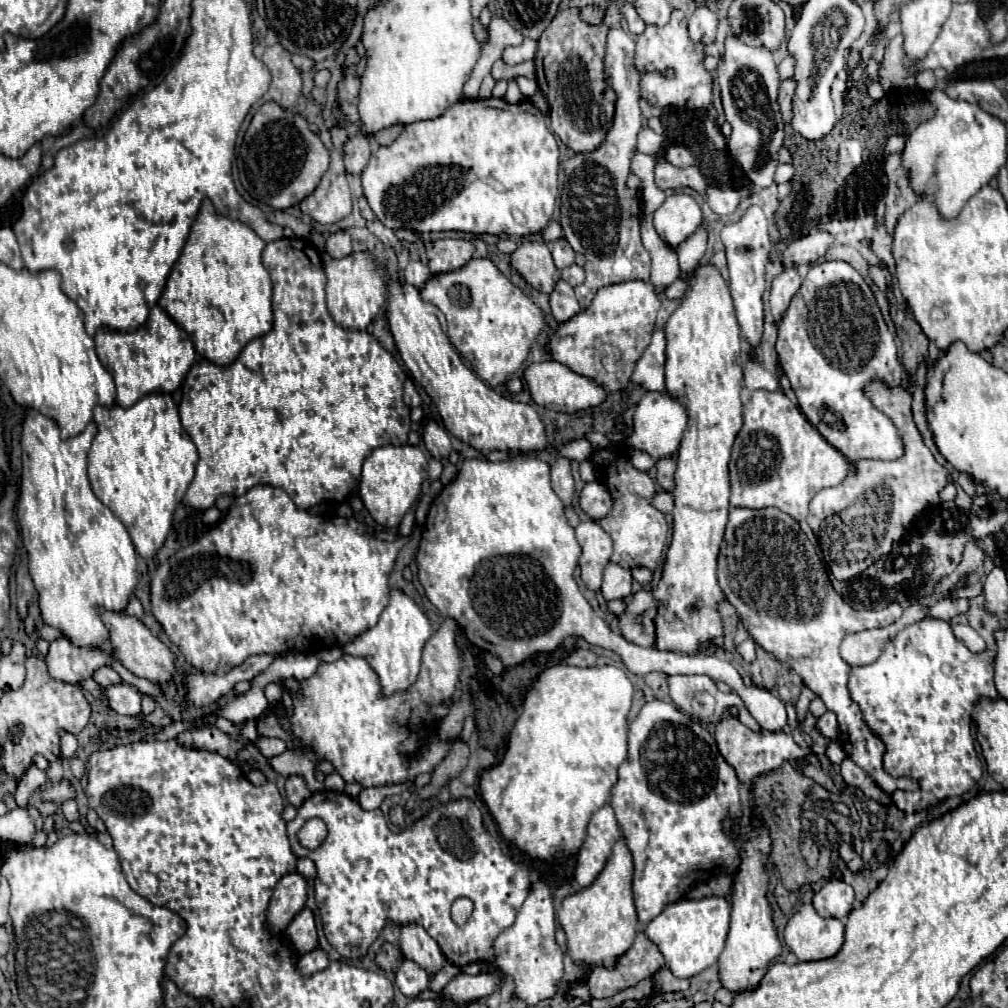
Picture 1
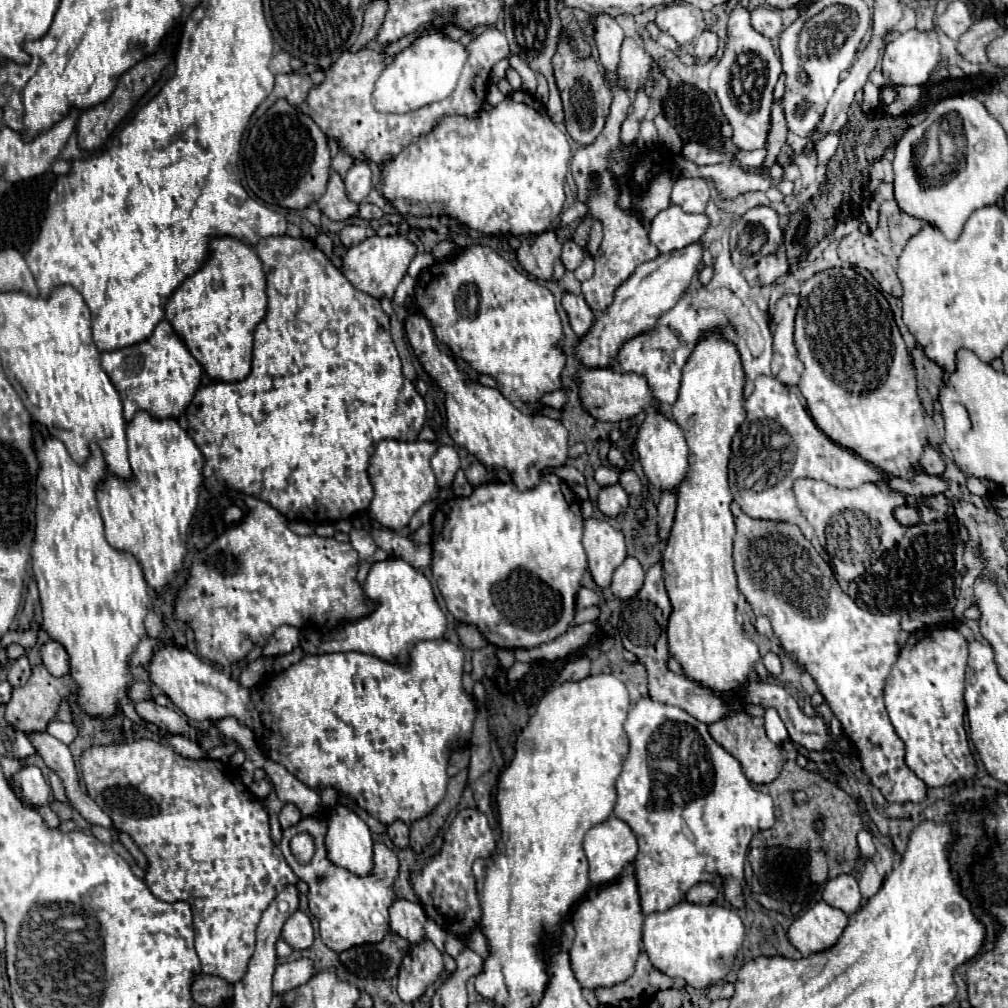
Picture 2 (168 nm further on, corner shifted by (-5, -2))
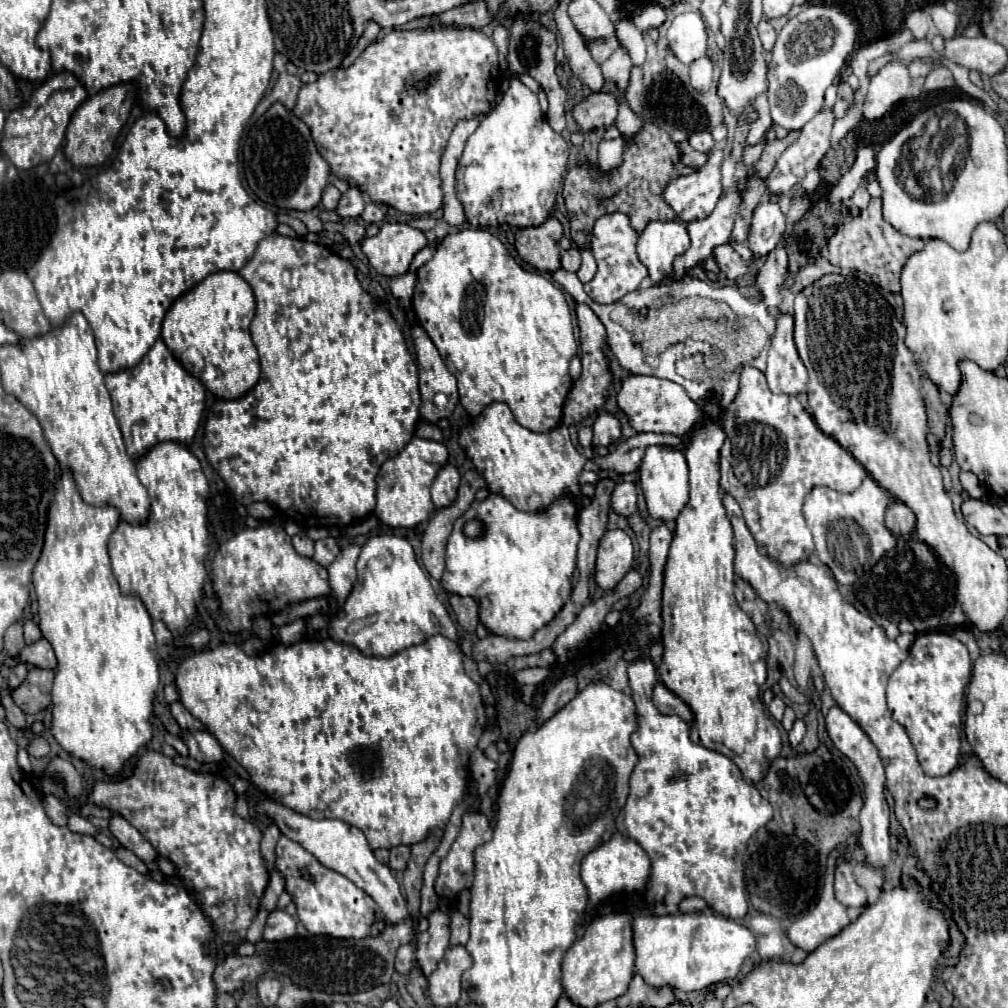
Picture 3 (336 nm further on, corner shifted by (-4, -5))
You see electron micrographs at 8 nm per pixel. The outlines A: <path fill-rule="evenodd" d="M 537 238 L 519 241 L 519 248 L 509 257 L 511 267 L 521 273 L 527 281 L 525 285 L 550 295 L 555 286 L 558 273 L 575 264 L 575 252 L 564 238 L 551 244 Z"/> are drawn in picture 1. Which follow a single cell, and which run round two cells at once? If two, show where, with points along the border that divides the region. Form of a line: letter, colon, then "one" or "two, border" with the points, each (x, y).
A: two, border (549, 244), (552, 262), (558, 272)

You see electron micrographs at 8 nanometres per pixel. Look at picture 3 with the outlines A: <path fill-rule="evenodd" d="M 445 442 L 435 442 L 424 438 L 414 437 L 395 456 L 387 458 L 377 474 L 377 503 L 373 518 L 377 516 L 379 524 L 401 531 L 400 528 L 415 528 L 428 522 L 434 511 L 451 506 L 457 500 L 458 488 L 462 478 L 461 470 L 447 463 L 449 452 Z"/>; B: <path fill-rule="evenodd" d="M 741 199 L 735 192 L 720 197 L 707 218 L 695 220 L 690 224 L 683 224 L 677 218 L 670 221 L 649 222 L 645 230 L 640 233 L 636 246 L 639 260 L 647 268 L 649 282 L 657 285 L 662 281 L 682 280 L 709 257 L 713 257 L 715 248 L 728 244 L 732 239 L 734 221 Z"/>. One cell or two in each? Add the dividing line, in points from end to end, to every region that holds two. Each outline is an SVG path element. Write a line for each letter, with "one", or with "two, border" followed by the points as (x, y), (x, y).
A: two, border (446, 463), (436, 472), (430, 483), (429, 494), (435, 510)
B: two, border (688, 224), (689, 246), (673, 261), (672, 270), (666, 280)

